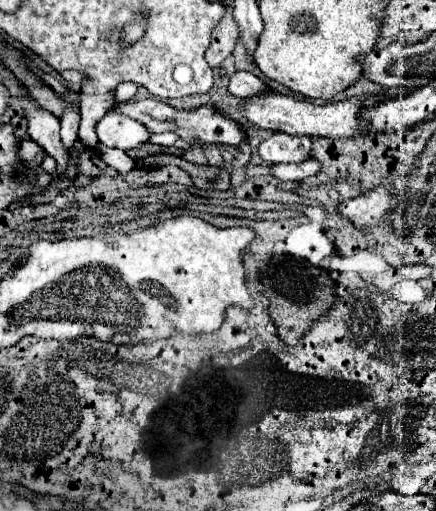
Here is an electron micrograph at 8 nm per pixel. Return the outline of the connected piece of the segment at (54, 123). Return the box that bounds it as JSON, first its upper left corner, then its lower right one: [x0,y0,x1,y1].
[17,98,69,176]

